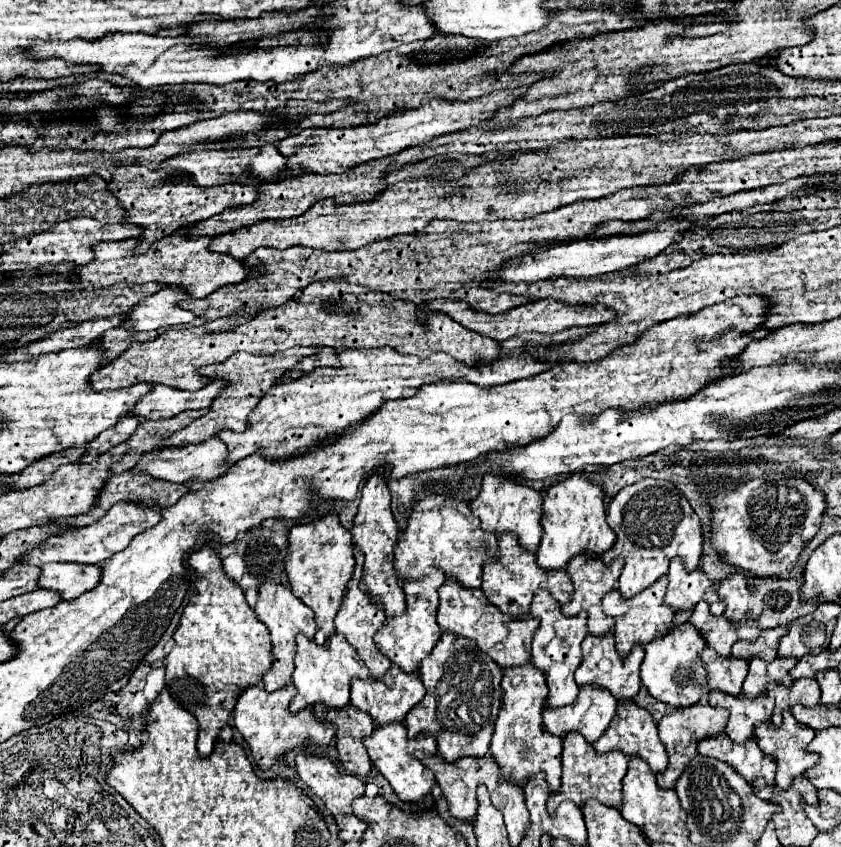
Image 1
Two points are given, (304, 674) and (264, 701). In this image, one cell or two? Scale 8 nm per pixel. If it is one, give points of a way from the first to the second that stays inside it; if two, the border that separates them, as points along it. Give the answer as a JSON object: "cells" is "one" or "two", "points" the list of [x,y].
{"cells":"two","points":[[292,683],[296,687],[297,694],[293,695],[293,698],[290,700],[289,709],[296,713],[303,711],[304,708],[313,707]]}

